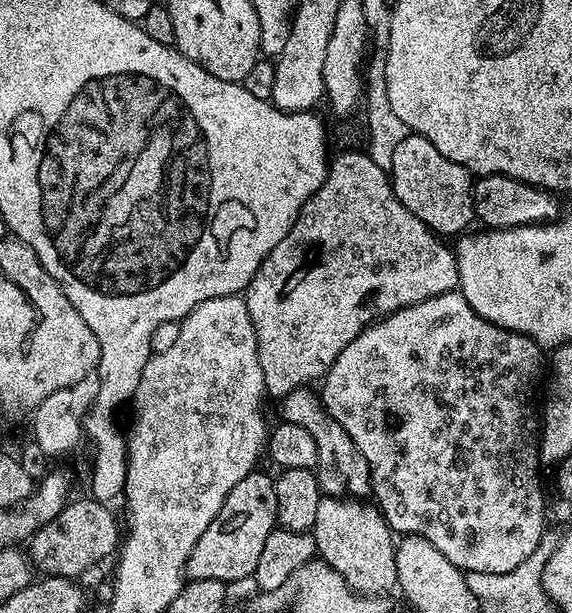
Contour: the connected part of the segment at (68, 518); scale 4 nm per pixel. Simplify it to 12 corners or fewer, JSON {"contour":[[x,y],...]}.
{"contour":[[67,502],[28,540],[43,576],[74,579],[119,550],[117,517]]}

